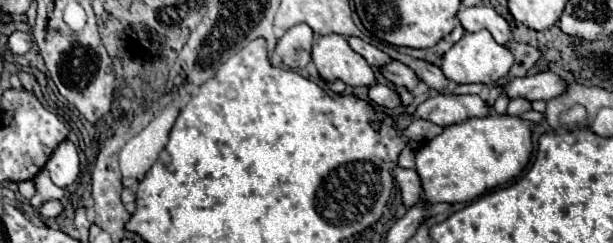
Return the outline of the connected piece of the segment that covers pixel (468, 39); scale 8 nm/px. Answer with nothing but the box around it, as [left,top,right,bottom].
[442,31,514,85]

